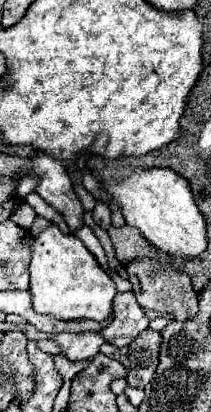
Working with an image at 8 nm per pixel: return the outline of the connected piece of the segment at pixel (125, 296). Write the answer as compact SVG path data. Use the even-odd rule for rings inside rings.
M117 292L115 296L115 318L99 334L115 346L125 346L135 340L137 334L147 330L147 316L137 304L133 292Z

